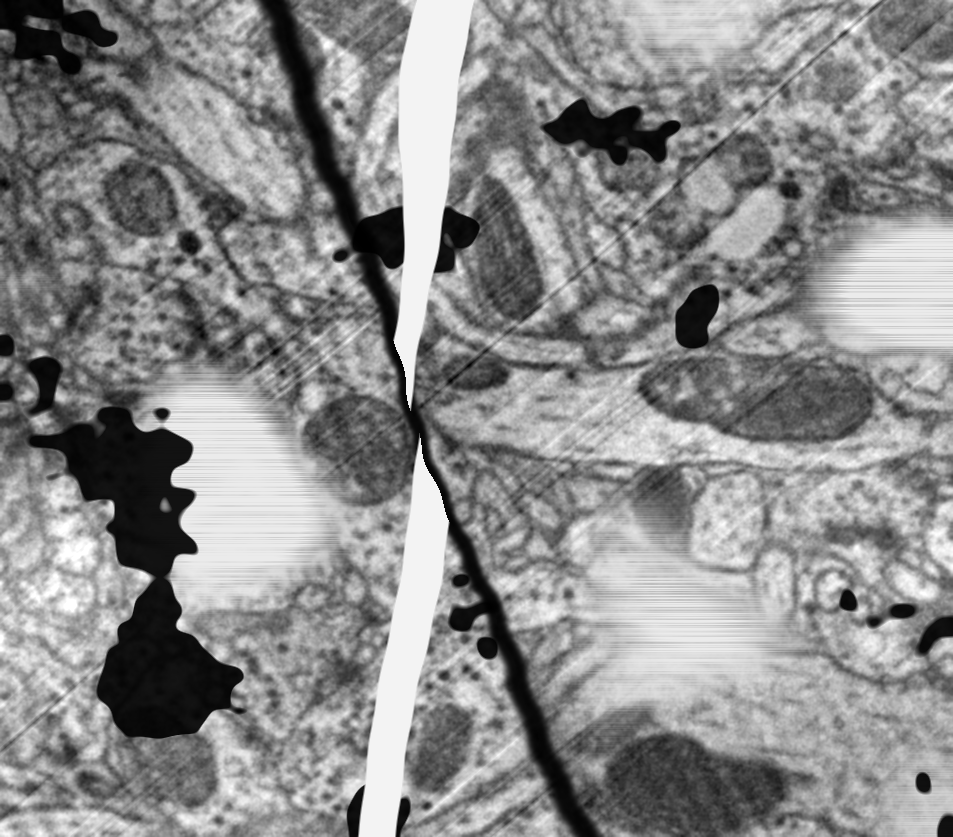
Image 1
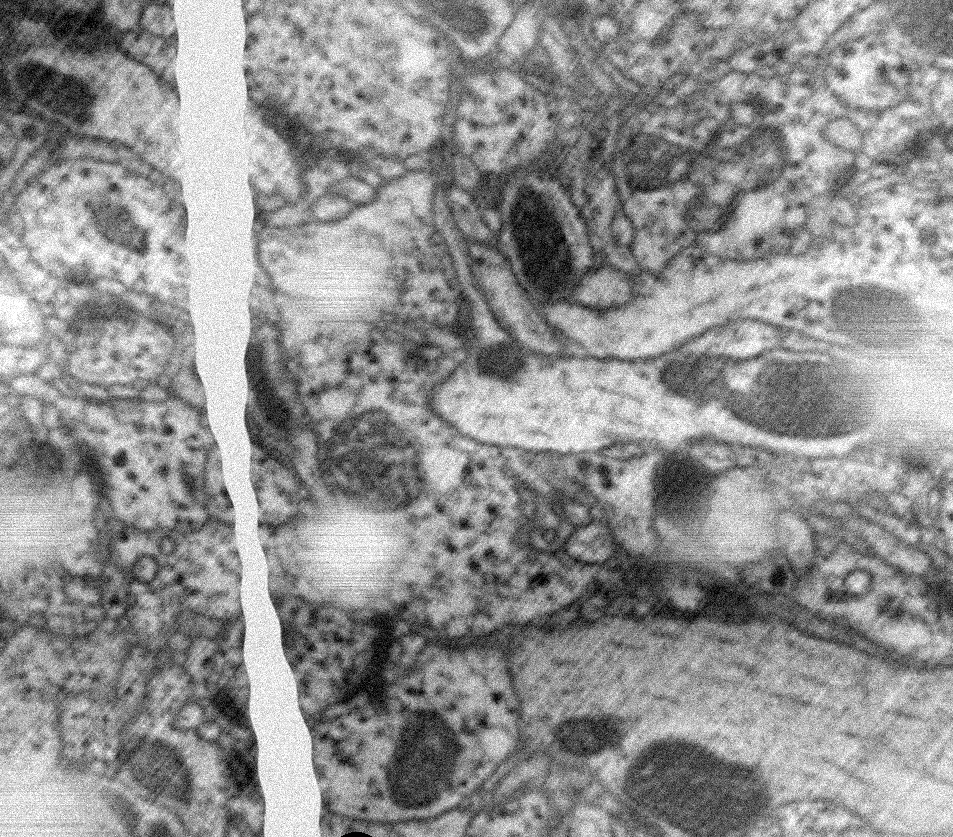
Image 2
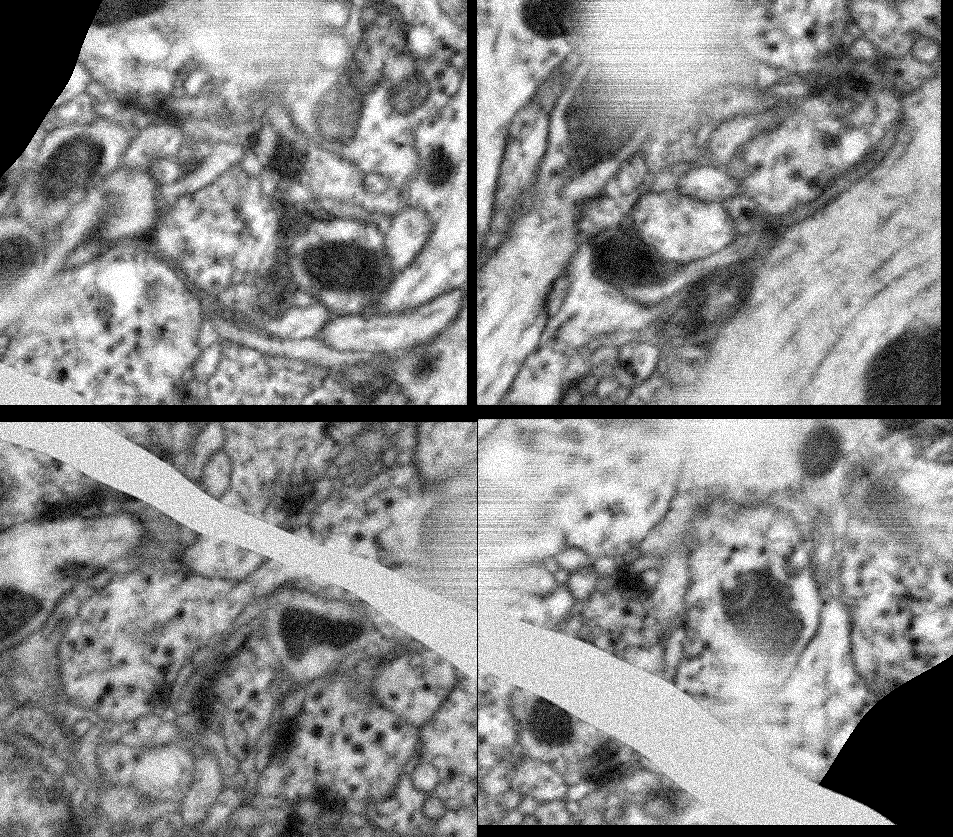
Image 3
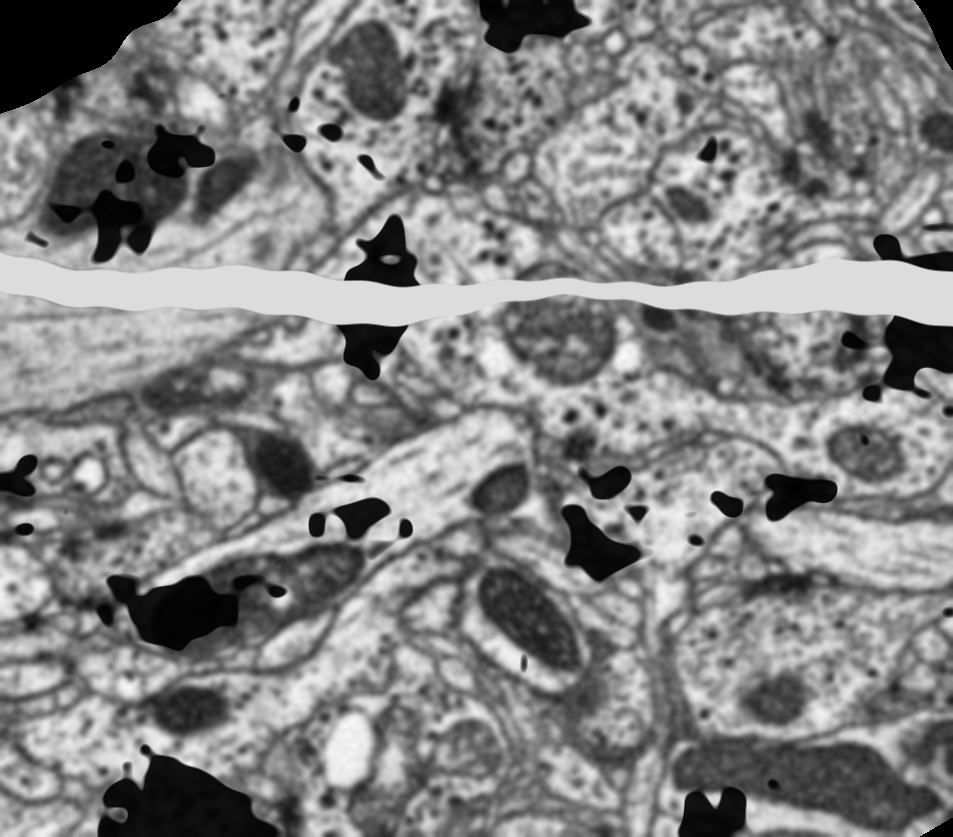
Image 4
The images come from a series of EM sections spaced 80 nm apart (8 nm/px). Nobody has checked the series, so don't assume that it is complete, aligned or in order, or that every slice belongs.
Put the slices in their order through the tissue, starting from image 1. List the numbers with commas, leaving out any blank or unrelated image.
1, 4, 2, 3

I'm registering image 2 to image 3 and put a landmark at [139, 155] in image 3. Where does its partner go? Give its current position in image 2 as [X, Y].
[519, 10]

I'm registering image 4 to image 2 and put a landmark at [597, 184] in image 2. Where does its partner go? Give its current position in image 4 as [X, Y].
[501, 702]

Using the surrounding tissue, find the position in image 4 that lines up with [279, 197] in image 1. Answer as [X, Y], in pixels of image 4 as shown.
[755, 524]

